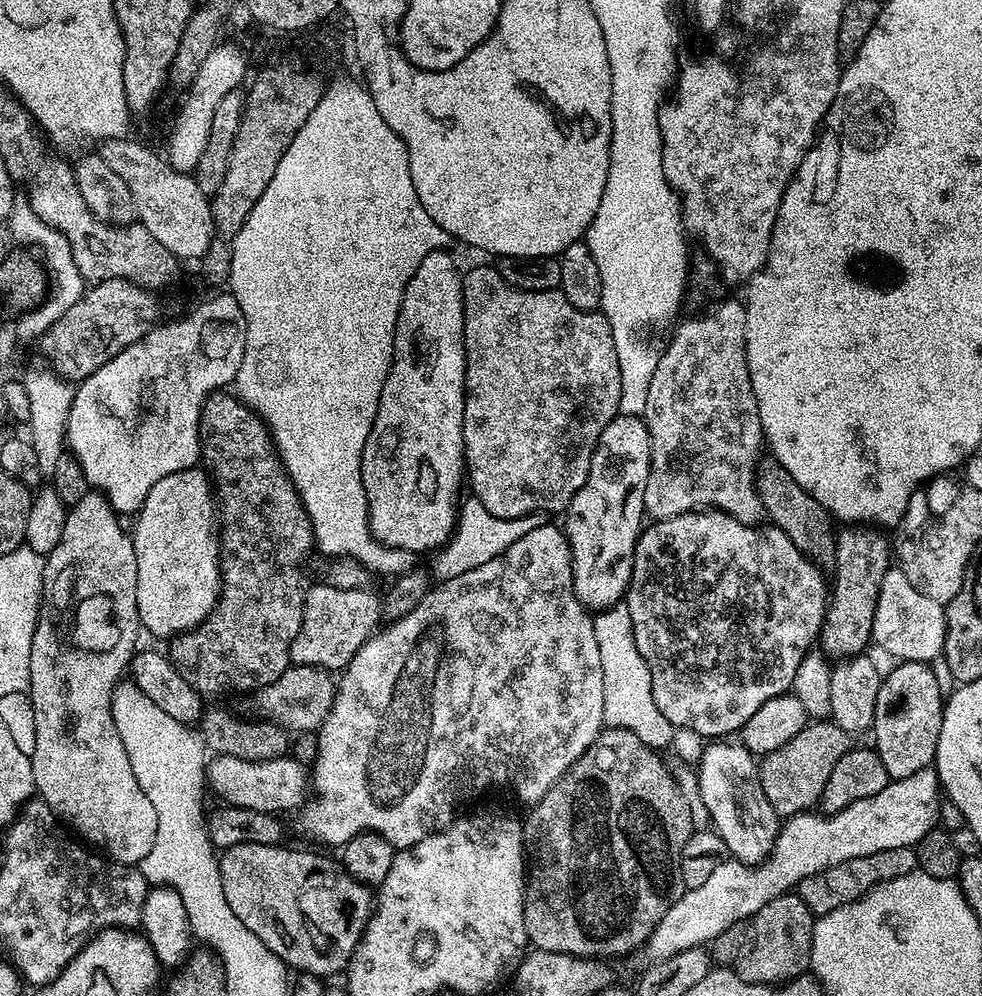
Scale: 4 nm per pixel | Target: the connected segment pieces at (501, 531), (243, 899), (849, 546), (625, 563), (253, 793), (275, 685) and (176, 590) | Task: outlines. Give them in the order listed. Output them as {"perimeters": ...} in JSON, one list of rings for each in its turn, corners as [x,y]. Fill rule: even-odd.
{"perimeters":[[[[467,497],[467,501],[461,503],[458,510],[456,530],[448,544],[438,553],[438,560],[433,568],[430,568],[433,579],[438,582],[456,578],[466,571],[472,570],[474,566],[480,566],[491,558],[502,555],[506,549],[522,538],[523,535],[532,532],[543,524],[539,515],[523,516],[522,519],[502,519],[490,514],[486,506],[478,501],[476,497]]],[[[243,844],[233,848],[223,849],[219,853],[220,873],[222,874],[222,894],[226,894],[226,902],[230,902],[230,910],[234,910],[234,918],[250,930],[250,934],[258,934],[262,942],[271,952],[278,954],[278,958],[286,964],[286,958],[289,962],[294,962],[294,970],[303,974],[305,977],[325,978],[332,976],[335,972],[343,973],[347,969],[349,962],[356,947],[342,946],[344,950],[338,950],[340,946],[336,944],[334,950],[330,950],[330,958],[298,958],[292,954],[292,942],[278,942],[278,924],[284,926],[286,922],[292,922],[292,916],[296,916],[296,908],[304,910],[304,914],[310,916],[310,920],[318,922],[320,926],[328,926],[328,936],[330,940],[340,940],[340,936],[348,936],[352,940],[352,930],[356,928],[365,928],[368,920],[371,919],[374,909],[374,892],[369,885],[356,881],[354,877],[344,868],[339,859],[331,860],[328,856],[319,856],[316,852],[299,852],[296,848],[284,848],[280,844]],[[310,960],[308,969],[306,966],[298,966],[300,962]]],[[[849,524],[836,533],[836,584],[834,580],[830,588],[830,603],[824,613],[824,624],[818,637],[819,647],[825,657],[858,656],[867,649],[864,648],[867,644],[873,643],[872,627],[878,590],[894,560],[893,549],[892,552],[888,549],[888,540],[883,534],[879,527],[867,524]]],[[[617,414],[598,438],[588,481],[568,503],[562,527],[570,542],[574,590],[589,610],[611,608],[625,599],[632,580],[634,550],[646,520],[644,499],[651,461],[650,430],[643,419]]],[[[291,755],[279,756],[274,760],[247,760],[246,758],[230,758],[229,756],[216,756],[207,765],[206,784],[221,796],[225,805],[246,810],[262,810],[273,814],[285,814],[293,808],[299,809],[310,796],[310,772],[305,765],[293,760]]],[[[290,666],[277,680],[270,684],[263,683],[252,692],[257,691],[253,696],[246,697],[242,712],[245,717],[277,724],[289,734],[316,732],[322,726],[322,722],[326,722],[330,706],[334,706],[337,687],[333,673],[326,668]]],[[[194,467],[178,470],[162,478],[162,482],[154,485],[154,490],[146,494],[144,505],[135,520],[136,529],[131,529],[130,535],[138,562],[136,605],[143,631],[147,635],[149,632],[152,636],[168,636],[167,638],[191,632],[215,610],[222,583],[218,497],[209,473]]]]}

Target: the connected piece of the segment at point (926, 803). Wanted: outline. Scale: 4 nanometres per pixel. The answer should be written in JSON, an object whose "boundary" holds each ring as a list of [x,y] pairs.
{"boundary":[[[931,767],[918,770],[918,774],[910,774],[910,778],[893,780],[885,788],[878,790],[878,794],[870,798],[862,798],[841,812],[817,814],[809,810],[801,812],[799,816],[787,817],[783,821],[780,833],[776,836],[772,852],[767,860],[763,860],[760,864],[744,864],[740,860],[730,858],[722,862],[718,870],[710,873],[710,879],[707,882],[702,882],[702,886],[697,888],[687,889],[684,895],[678,898],[678,902],[674,902],[674,906],[666,910],[662,922],[654,926],[648,939],[646,953],[648,952],[649,957],[647,959],[652,962],[669,960],[674,954],[682,954],[682,950],[707,945],[715,936],[722,934],[726,926],[747,921],[755,916],[758,910],[762,910],[766,902],[793,891],[806,878],[824,872],[828,868],[863,856],[874,858],[882,850],[912,848],[927,832],[937,827],[941,799],[940,780],[936,776],[935,767]]]}

